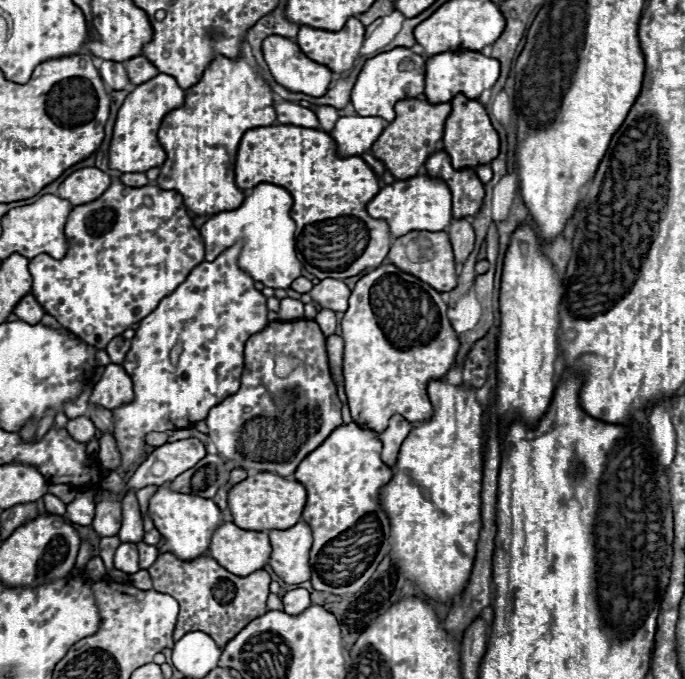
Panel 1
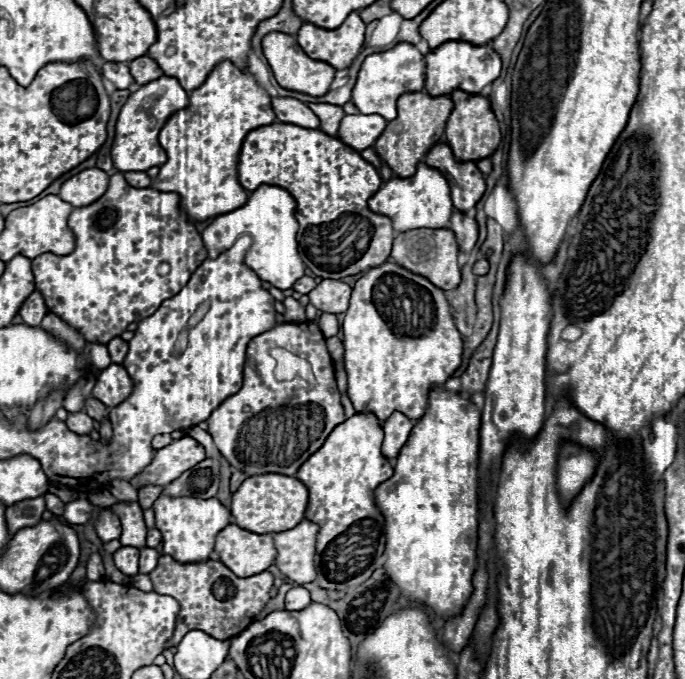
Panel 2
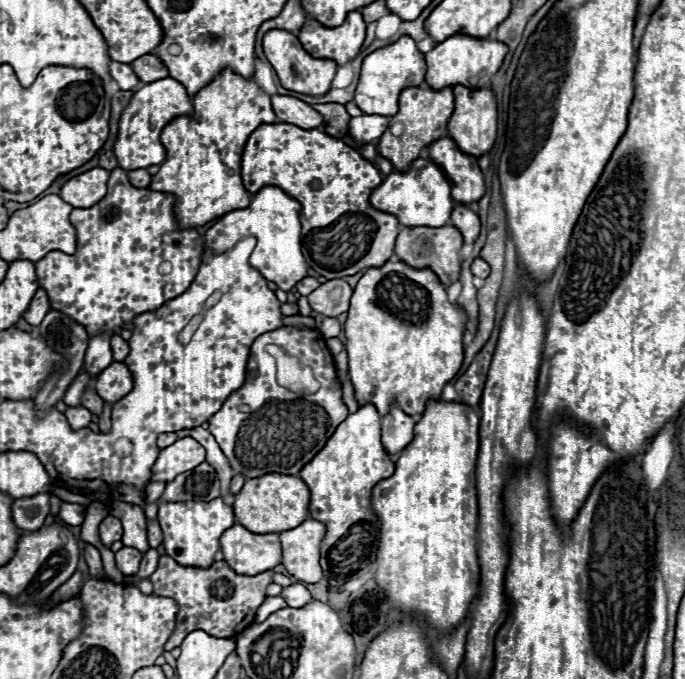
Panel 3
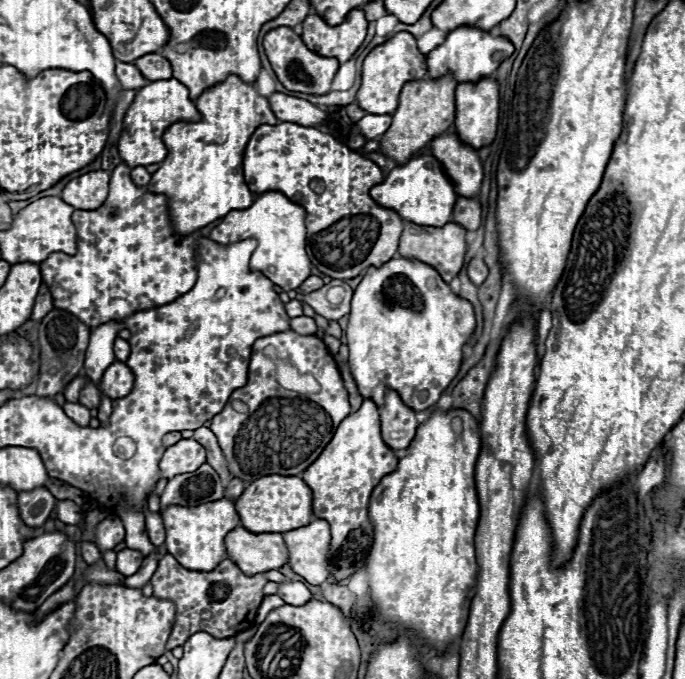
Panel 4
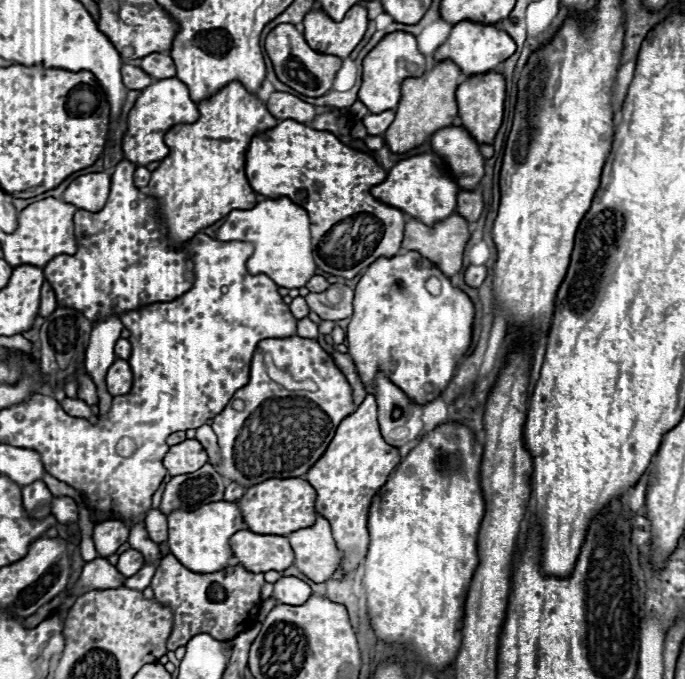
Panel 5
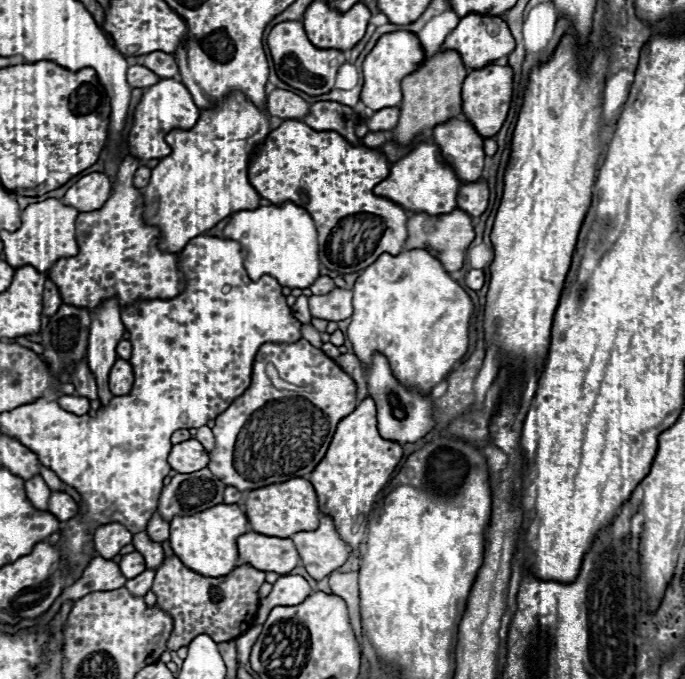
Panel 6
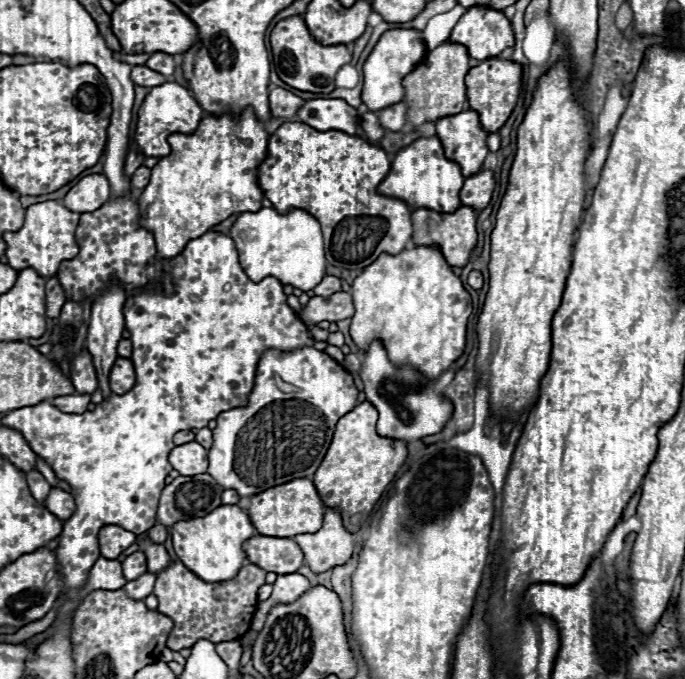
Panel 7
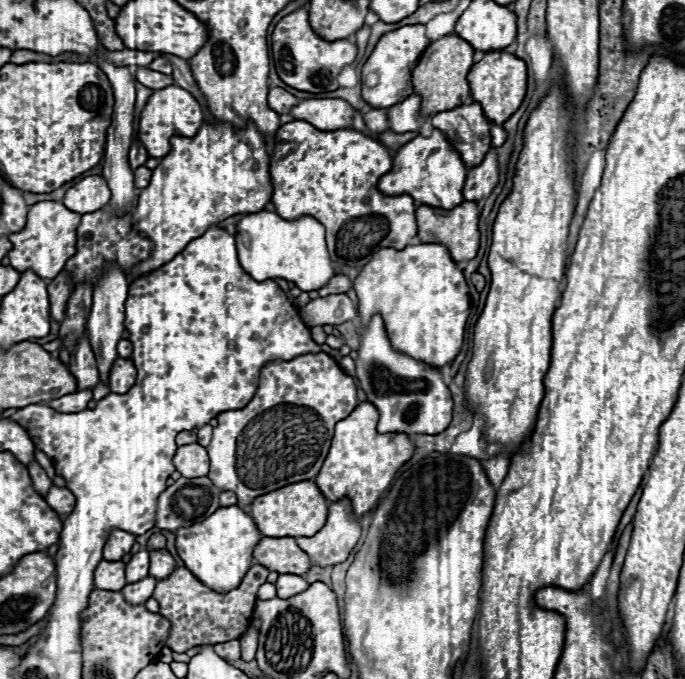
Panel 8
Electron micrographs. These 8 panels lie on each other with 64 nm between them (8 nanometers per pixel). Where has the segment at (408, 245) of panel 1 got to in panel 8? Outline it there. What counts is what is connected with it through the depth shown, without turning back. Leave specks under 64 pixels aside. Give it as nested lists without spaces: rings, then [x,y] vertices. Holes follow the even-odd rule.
[[[462,202],[460,206],[446,210],[446,208],[428,208],[428,204],[418,206],[416,222],[418,222],[418,238],[420,242],[444,242],[448,246],[450,256],[460,260],[472,260],[480,248],[480,230],[478,230],[480,206],[472,202]]]

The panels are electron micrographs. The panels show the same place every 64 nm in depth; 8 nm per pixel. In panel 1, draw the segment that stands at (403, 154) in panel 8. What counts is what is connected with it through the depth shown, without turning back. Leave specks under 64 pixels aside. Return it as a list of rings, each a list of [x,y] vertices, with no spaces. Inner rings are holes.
[[[420,172],[414,178],[408,180],[396,180],[394,184],[384,186],[370,202],[368,202],[368,214],[372,218],[382,218],[390,226],[390,236],[398,238],[412,230],[428,230],[428,232],[440,232],[452,222],[452,202],[450,202],[450,190],[440,178],[432,178],[424,172]]]

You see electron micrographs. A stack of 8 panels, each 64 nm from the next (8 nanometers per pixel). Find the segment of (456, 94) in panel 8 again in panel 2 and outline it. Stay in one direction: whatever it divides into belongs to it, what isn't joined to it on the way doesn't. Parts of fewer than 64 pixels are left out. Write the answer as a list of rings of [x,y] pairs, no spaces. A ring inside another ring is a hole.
[[[404,92],[398,98],[398,116],[396,122],[402,124],[402,132],[394,134],[390,128],[382,132],[382,136],[376,140],[374,150],[376,154],[390,164],[396,176],[406,178],[416,172],[416,164],[424,158],[424,154],[442,140],[448,116],[452,112],[454,104],[450,96],[428,96],[428,92]]]

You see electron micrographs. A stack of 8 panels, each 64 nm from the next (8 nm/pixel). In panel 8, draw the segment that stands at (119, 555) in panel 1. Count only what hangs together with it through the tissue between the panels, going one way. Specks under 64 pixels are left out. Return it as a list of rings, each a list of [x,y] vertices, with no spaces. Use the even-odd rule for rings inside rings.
[[[140,550],[126,564],[126,582],[128,584],[140,582],[142,578],[148,576],[148,568],[150,568],[150,554],[148,554],[148,550]]]

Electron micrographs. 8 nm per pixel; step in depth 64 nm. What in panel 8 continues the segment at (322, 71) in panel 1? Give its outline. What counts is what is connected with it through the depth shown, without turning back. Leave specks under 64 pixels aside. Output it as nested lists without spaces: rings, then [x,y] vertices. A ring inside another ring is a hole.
[[[304,6],[284,16],[272,32],[272,58],[276,64],[276,72],[282,82],[286,82],[296,90],[304,90],[312,94],[336,90],[338,74],[342,72],[342,68],[346,68],[356,60],[356,54],[358,50],[352,38],[332,40],[332,42],[320,38],[312,30],[308,20],[308,10]]]

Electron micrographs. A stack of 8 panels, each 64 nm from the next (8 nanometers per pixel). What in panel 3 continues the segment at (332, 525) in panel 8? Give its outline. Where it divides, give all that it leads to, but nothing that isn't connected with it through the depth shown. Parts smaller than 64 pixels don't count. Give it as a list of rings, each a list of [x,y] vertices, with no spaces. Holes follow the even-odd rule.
[[[312,518],[292,530],[280,532],[282,564],[300,582],[316,584],[324,578],[324,570],[320,568],[320,546],[324,536],[326,526]]]

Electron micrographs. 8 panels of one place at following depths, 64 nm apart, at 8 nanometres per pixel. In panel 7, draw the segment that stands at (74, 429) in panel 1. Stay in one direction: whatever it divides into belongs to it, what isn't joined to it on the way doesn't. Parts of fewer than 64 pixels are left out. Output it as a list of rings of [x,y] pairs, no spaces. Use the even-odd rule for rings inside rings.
[[[68,394],[68,396],[58,396],[50,400],[56,408],[68,414],[80,414],[88,410],[90,404],[90,394]]]

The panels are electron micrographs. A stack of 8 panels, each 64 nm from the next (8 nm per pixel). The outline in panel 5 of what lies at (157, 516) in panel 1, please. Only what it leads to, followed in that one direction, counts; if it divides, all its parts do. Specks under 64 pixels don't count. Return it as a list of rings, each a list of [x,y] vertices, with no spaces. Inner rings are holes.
[[[212,502],[194,512],[174,510],[168,514],[168,546],[170,552],[192,572],[212,574],[220,572],[230,564],[232,548],[230,538],[238,530],[244,530],[244,518],[236,502]]]

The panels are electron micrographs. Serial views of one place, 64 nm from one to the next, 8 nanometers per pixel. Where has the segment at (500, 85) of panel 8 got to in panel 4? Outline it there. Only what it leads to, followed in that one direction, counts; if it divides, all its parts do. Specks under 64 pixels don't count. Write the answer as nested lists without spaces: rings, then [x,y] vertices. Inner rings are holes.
[[[484,78],[456,88],[456,132],[472,148],[488,146],[496,136],[498,126],[500,84],[494,78]]]

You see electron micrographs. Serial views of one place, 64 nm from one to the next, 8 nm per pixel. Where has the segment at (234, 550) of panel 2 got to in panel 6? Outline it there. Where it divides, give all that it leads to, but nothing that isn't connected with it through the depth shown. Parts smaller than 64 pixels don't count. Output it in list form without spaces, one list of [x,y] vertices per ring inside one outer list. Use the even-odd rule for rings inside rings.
[[[256,532],[238,538],[238,552],[242,562],[262,572],[290,574],[300,562],[298,550],[290,538],[264,536]]]

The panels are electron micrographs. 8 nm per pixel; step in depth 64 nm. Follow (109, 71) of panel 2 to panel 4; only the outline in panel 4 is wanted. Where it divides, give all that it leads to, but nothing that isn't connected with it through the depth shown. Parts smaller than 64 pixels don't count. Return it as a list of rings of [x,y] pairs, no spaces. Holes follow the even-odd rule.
[[[118,62],[116,64],[116,74],[118,74],[118,80],[120,80],[124,90],[138,90],[138,88],[148,84],[148,80],[144,80],[142,72],[134,64]]]

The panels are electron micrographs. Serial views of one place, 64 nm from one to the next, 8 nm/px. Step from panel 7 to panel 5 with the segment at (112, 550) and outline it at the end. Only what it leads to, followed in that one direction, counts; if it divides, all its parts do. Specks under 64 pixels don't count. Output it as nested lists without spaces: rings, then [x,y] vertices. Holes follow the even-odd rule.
[[[106,520],[96,524],[94,528],[94,542],[96,542],[96,550],[102,558],[112,556],[126,540],[128,540],[128,526],[120,520]]]

